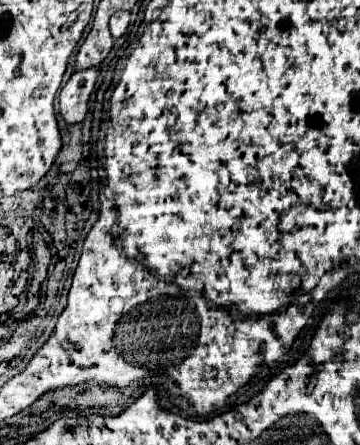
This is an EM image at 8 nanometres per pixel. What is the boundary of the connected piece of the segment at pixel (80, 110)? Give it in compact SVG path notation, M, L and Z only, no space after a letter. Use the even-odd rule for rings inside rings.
M97 69L75 71L71 79L65 83L59 95L59 113L67 123L83 121L87 113L87 101L91 91L95 89Z

